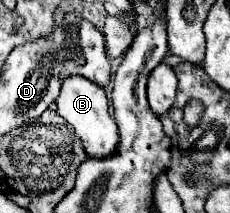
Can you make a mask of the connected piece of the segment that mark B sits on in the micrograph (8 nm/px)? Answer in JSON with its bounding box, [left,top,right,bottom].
[56,75,118,159]

